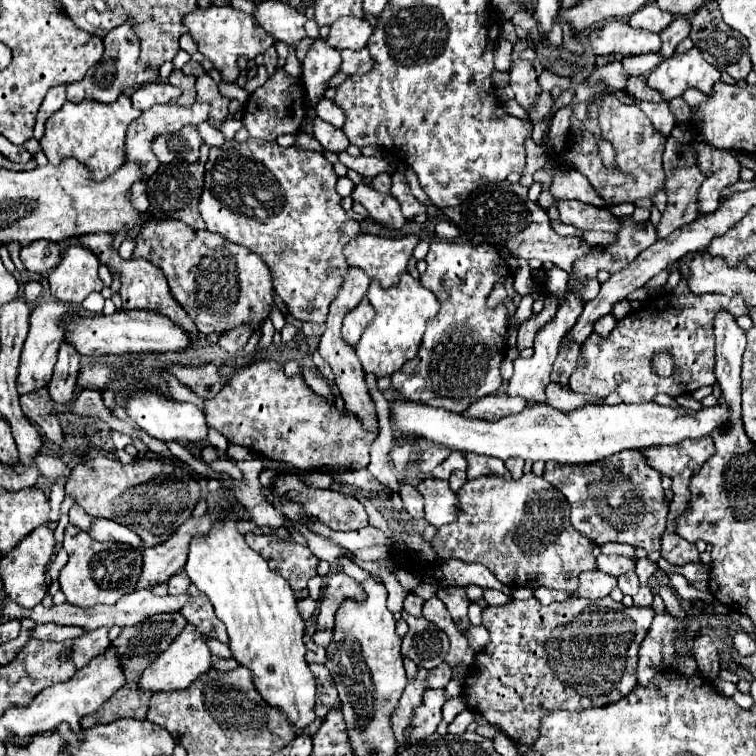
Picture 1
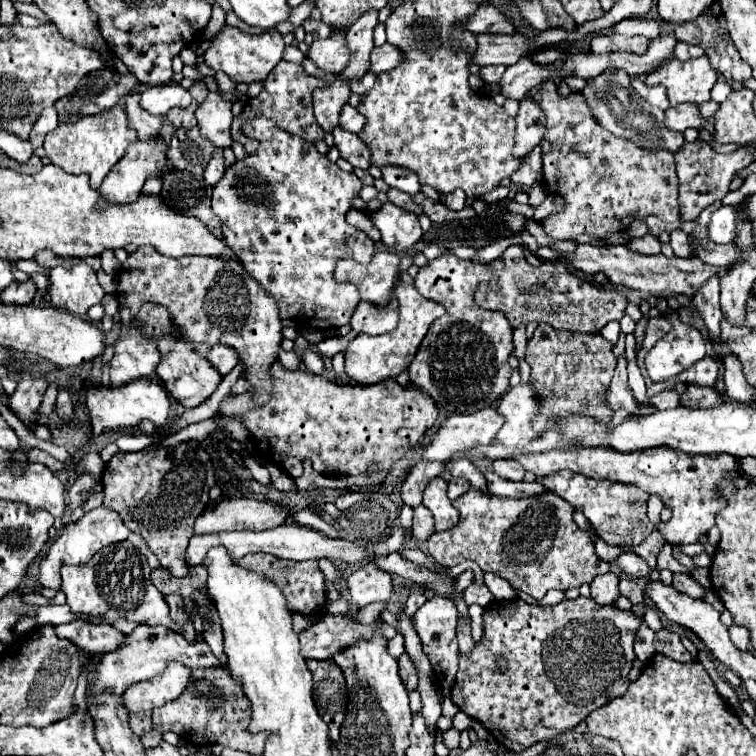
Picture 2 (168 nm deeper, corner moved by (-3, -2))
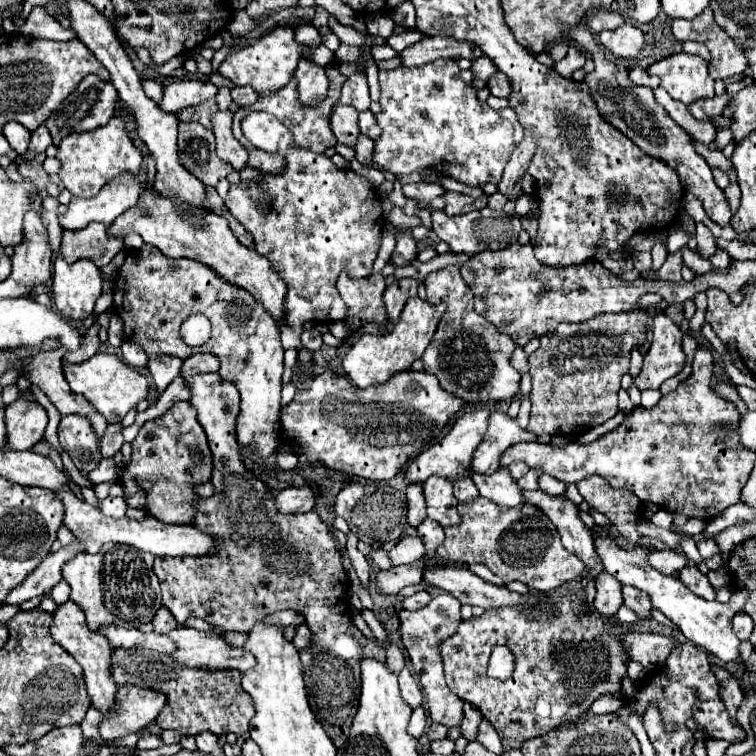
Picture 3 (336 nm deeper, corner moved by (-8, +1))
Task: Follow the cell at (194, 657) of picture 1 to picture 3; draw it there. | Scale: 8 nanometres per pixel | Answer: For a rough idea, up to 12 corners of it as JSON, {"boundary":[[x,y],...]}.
{"boundary":[[127,684],[117,692],[115,716],[101,722],[105,740],[151,724],[165,694]]}

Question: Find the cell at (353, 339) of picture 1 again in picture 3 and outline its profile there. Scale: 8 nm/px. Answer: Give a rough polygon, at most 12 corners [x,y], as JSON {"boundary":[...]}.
{"boundary":[[395,280],[383,302],[391,324],[399,322],[407,298],[417,296],[419,282]]}

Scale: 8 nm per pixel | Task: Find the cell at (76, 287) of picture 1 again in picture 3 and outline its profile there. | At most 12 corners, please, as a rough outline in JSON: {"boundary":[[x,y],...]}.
{"boundary":[[91,260],[53,262],[53,304],[85,320],[101,296]]}

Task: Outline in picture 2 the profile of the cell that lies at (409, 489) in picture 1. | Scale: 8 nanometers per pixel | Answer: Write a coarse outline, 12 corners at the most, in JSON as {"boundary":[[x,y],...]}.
{"boundary":[[414,509],[414,537],[426,541],[434,535],[432,513]]}

